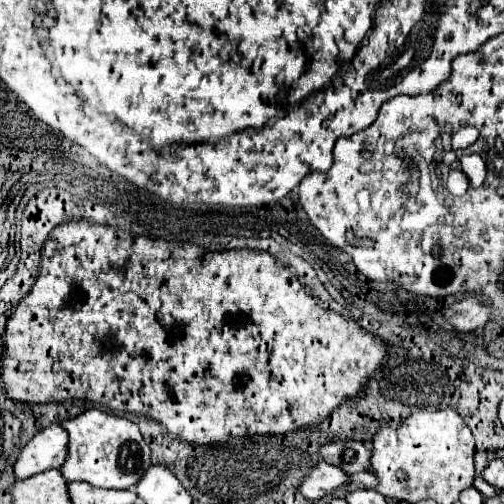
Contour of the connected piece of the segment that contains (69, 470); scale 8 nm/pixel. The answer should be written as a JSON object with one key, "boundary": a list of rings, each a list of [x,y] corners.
{"boundary":[[[89,409],[75,419],[67,419],[61,427],[69,433],[69,455],[61,473],[71,481],[85,481],[103,489],[129,489],[139,483],[143,471],[151,467],[151,449],[143,439],[139,427],[117,415],[107,415],[99,409]]]}

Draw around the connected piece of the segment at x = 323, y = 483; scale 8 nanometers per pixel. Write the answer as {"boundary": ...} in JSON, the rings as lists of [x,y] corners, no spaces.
{"boundary":[[[319,463],[309,477],[303,479],[301,483],[301,493],[311,499],[323,499],[333,495],[333,491],[345,487],[351,483],[351,477],[343,471],[339,471],[339,467],[331,467],[329,463]]]}

